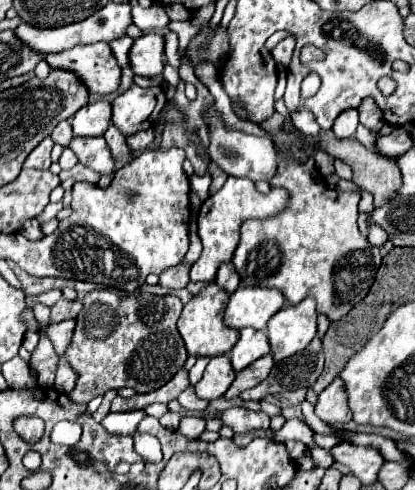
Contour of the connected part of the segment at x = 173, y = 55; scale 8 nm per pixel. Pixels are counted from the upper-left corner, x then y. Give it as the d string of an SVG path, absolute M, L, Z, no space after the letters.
M169 31L163 35L165 39L165 59L167 63L171 63L173 67L181 65L181 57L179 57L179 41L177 41L177 33Z

